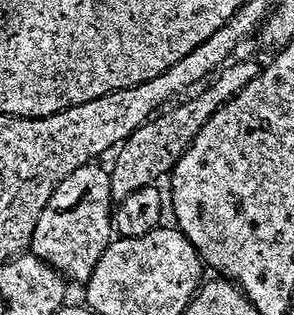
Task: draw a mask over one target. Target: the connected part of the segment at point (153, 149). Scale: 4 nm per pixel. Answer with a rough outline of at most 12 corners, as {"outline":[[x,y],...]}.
{"outline":[[232,60],[114,154],[112,202],[170,174],[199,128],[257,72]]}

